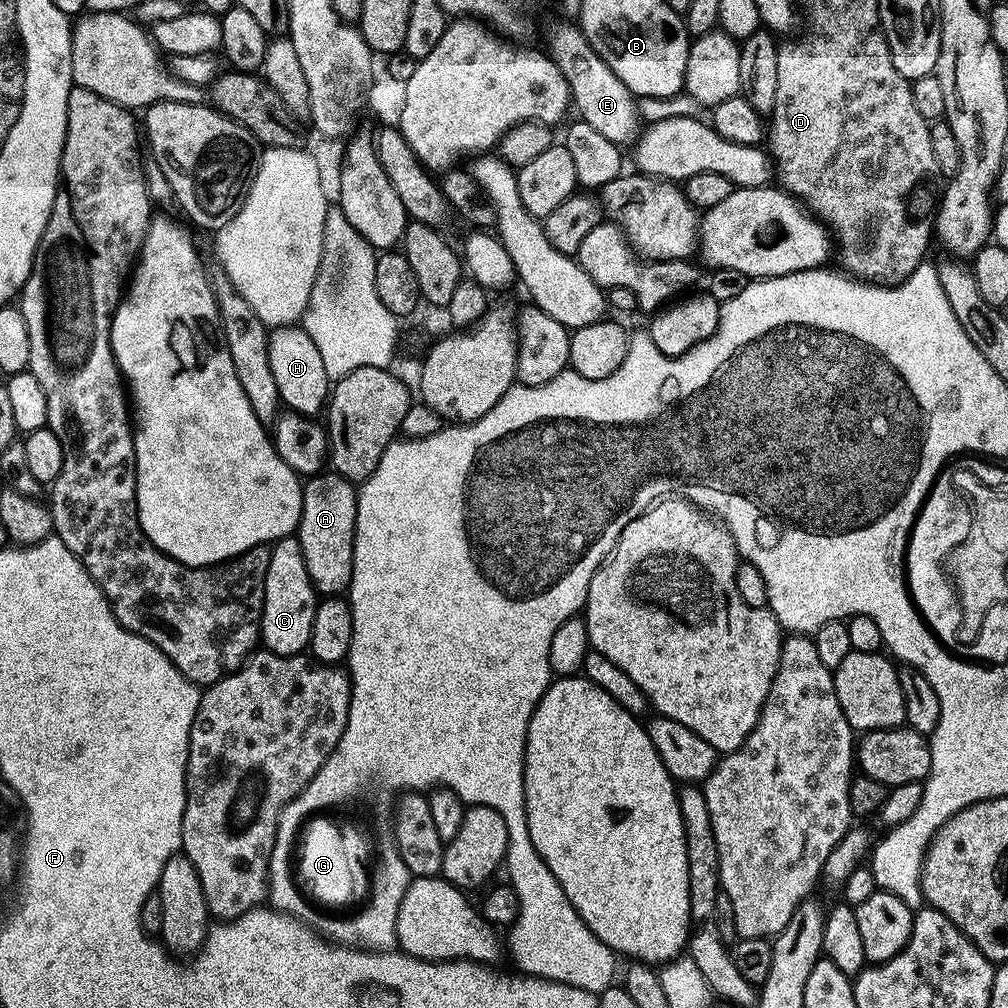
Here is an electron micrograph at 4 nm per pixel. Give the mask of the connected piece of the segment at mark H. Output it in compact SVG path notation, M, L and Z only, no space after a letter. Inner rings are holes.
M276 326L268 338L268 357L274 382L278 385L281 405L292 414L305 418L315 417L315 412L325 407L330 395L330 381L326 366L322 366L322 354L310 338L310 334L300 326Z

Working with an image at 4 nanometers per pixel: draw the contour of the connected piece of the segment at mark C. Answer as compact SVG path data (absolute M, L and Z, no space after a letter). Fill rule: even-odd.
M299 535L283 536L271 545L264 579L264 605L260 611L260 640L263 647L279 656L299 656L310 642L318 593L308 577Z

